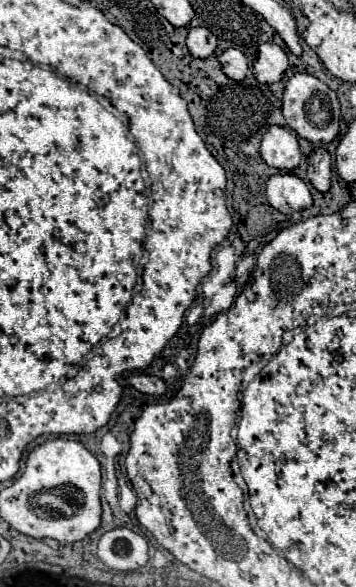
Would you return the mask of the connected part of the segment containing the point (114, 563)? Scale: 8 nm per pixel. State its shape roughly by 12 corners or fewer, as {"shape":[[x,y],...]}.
{"shape":[[125,527],[103,533],[97,557],[115,571],[137,571],[147,541]]}

